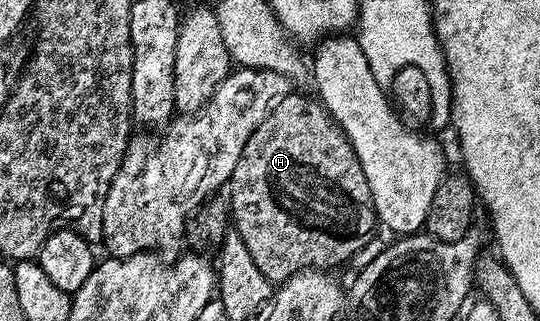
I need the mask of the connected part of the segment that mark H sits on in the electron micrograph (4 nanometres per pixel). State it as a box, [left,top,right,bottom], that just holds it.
[229,91,377,283]

